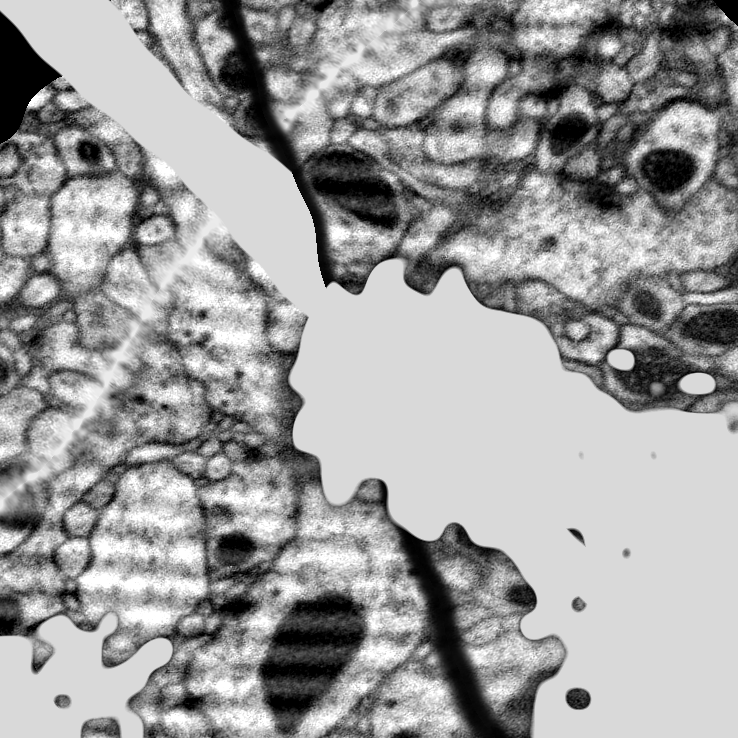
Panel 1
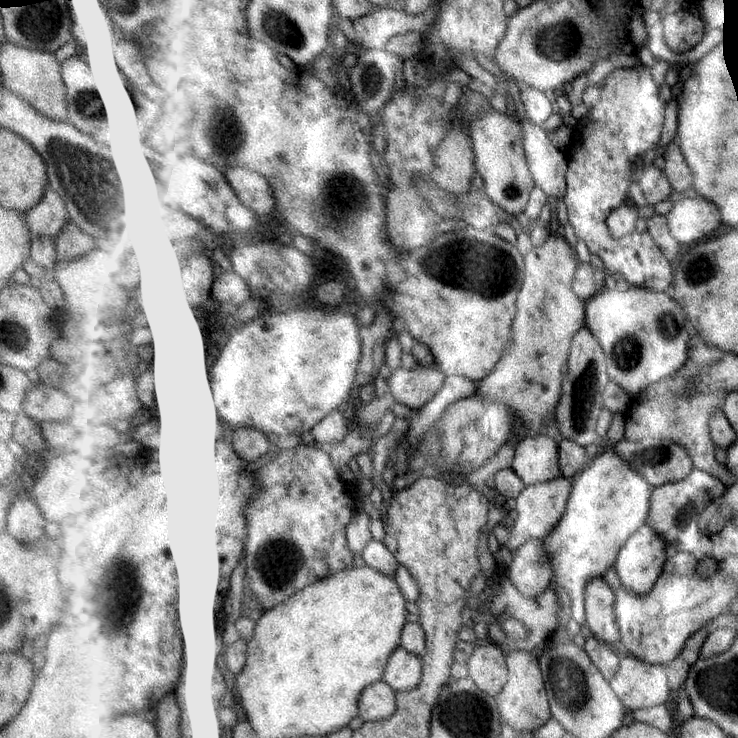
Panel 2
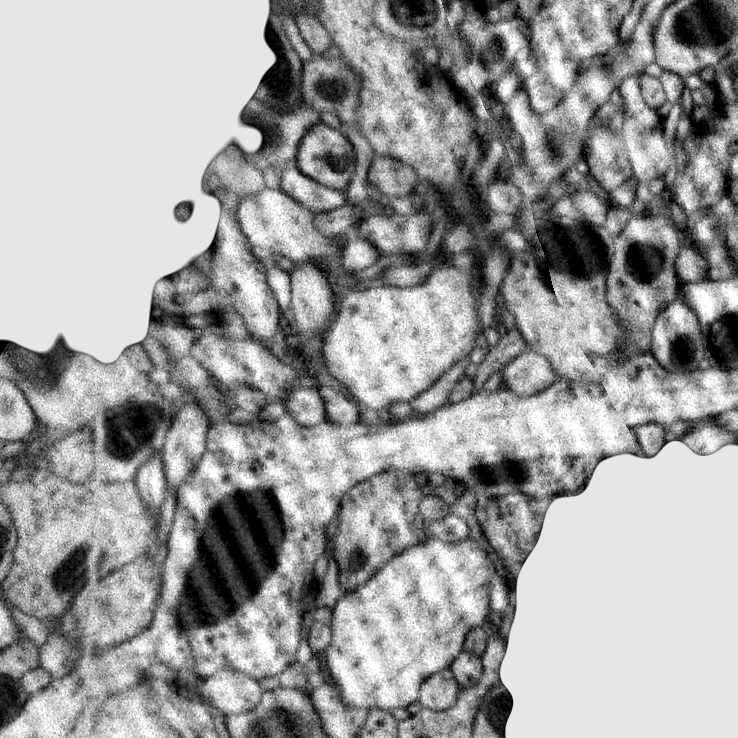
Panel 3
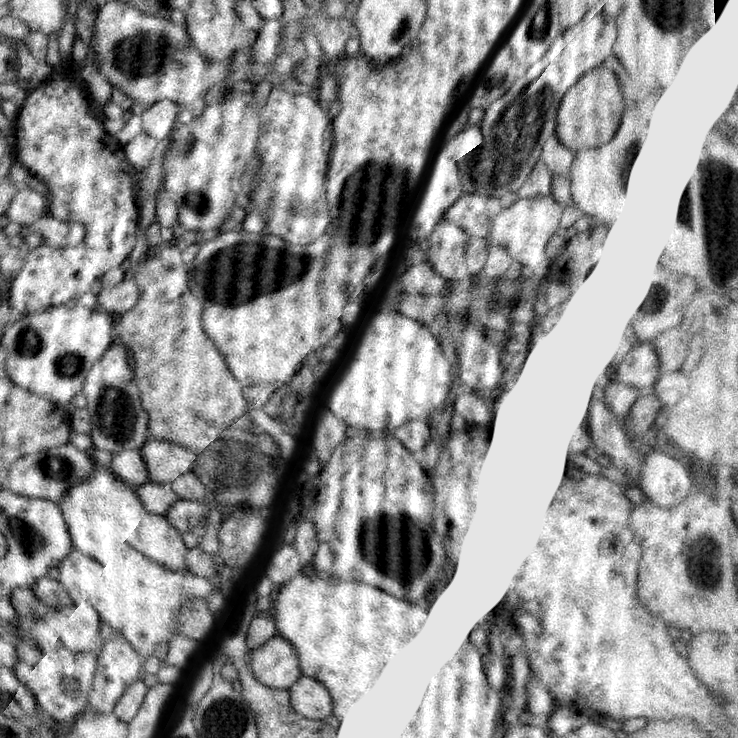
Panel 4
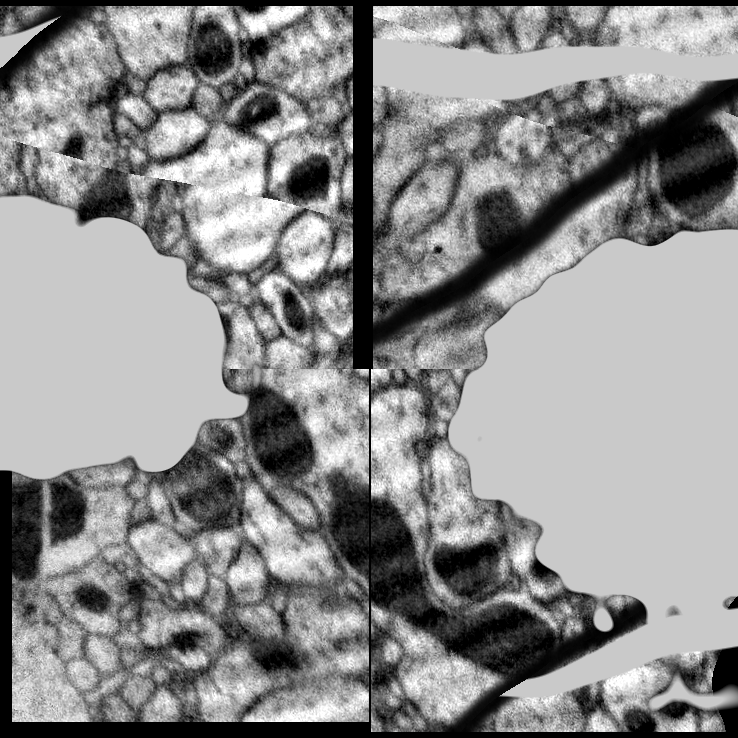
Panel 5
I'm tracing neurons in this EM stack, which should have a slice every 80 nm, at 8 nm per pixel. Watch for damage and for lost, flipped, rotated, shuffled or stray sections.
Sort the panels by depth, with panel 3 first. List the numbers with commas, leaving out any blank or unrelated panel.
3, 1, 2, 4, 5

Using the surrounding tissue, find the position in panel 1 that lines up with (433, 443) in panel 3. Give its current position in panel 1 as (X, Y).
(277, 433)

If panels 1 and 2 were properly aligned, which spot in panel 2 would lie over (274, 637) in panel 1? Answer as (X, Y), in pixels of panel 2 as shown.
(150, 611)

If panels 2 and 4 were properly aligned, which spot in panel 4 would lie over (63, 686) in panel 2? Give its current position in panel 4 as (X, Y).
(655, 661)

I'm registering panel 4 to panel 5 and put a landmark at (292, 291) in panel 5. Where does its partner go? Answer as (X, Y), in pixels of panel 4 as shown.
(102, 672)

